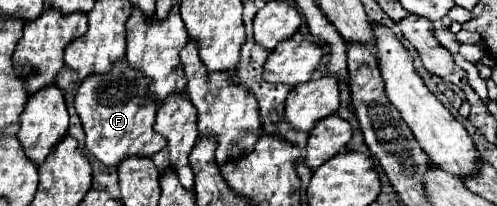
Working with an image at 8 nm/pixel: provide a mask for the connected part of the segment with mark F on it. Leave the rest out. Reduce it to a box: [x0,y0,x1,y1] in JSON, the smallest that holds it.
[75,57,167,167]

